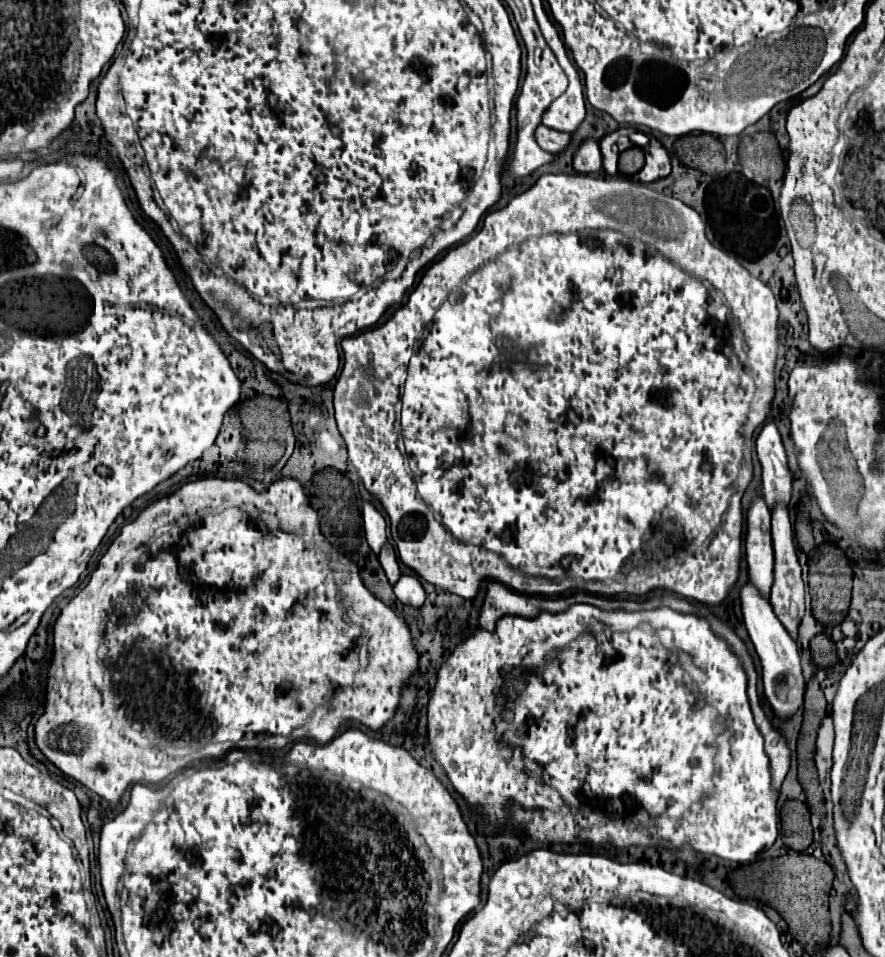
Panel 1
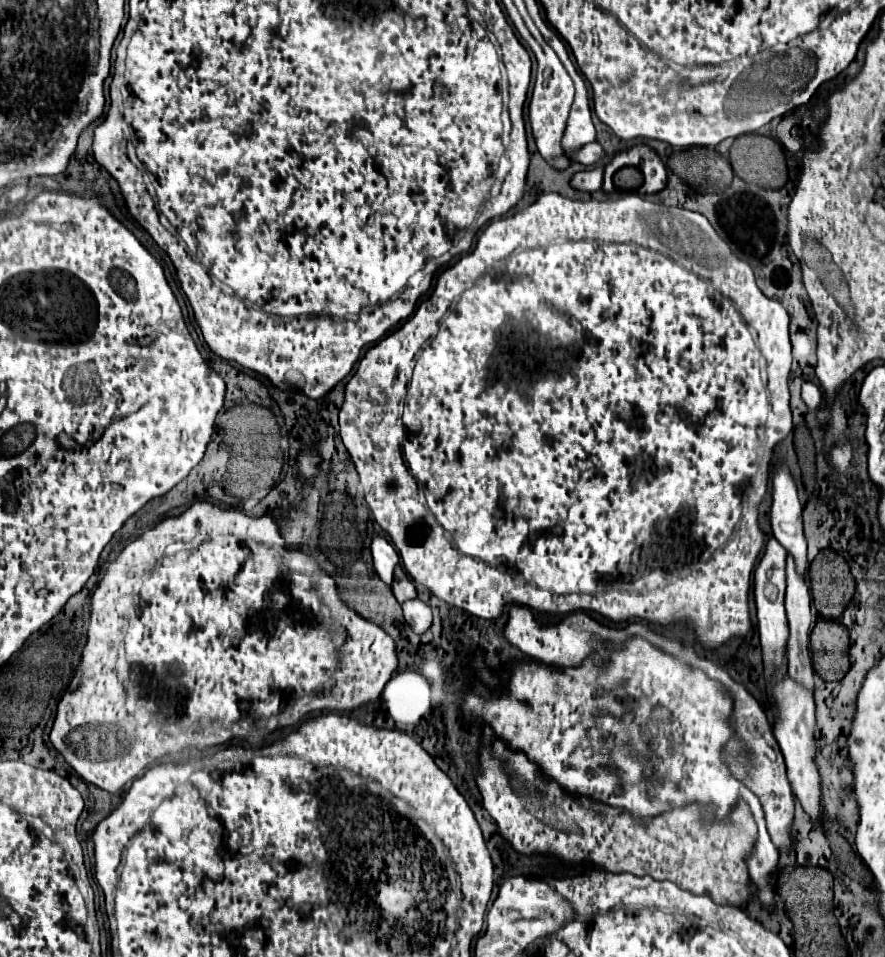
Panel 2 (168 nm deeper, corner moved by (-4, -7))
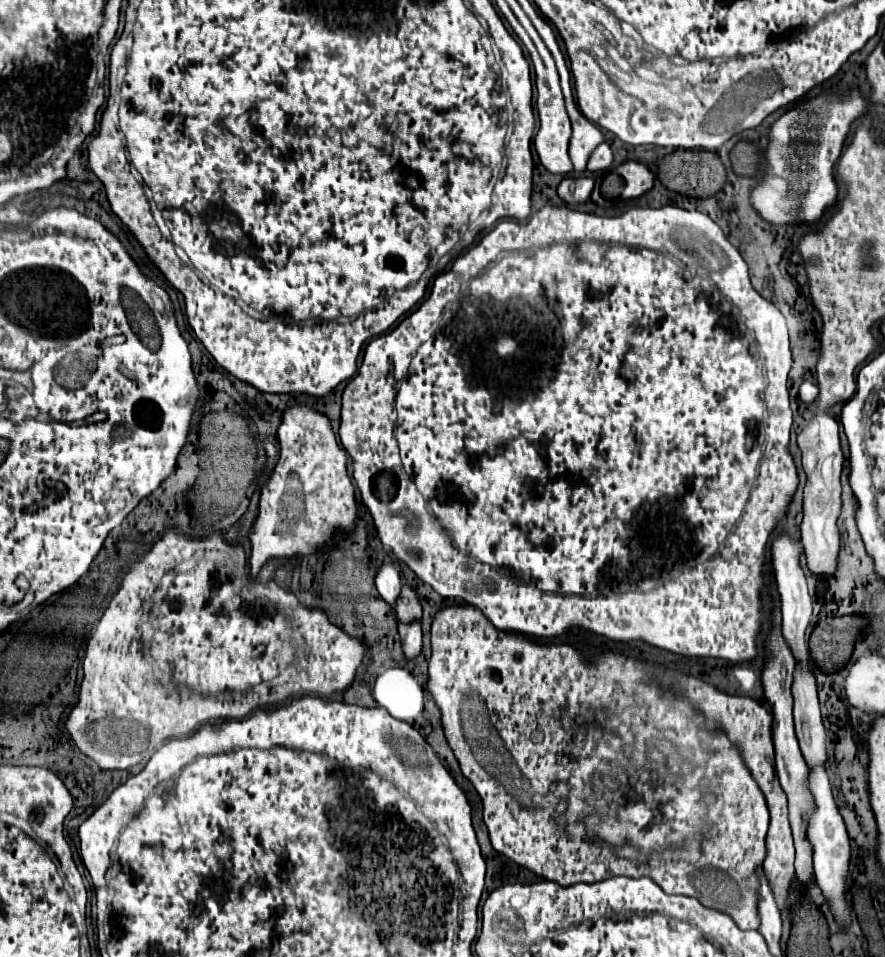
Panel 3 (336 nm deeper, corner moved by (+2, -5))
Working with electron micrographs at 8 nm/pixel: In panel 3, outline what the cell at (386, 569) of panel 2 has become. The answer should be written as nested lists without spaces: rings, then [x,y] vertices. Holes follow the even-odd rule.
[[[385,561],[379,571],[377,571],[377,577],[375,577],[375,585],[377,585],[377,591],[379,595],[389,603],[389,605],[395,605],[395,599],[401,591],[401,581],[399,581],[399,573],[397,569],[393,567],[391,561]]]

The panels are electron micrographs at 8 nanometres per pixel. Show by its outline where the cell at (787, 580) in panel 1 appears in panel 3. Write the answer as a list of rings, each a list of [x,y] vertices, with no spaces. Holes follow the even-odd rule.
[[[801,661],[795,663],[791,693],[793,693],[795,733],[799,739],[801,753],[809,765],[825,763],[827,733],[821,721],[819,701],[817,701],[817,683],[815,683],[815,675]]]

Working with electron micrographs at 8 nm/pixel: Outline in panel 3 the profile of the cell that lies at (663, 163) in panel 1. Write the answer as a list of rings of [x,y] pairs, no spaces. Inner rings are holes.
[[[625,161],[615,171],[625,179],[625,191],[623,191],[625,199],[641,197],[653,187],[653,181],[655,181],[653,173],[647,169],[647,165],[639,161]]]

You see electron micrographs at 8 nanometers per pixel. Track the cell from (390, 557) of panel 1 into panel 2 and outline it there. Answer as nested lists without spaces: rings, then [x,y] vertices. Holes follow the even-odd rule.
[[[401,565],[397,567],[397,573],[395,573],[393,595],[395,595],[395,599],[397,599],[399,603],[405,603],[405,601],[417,597],[417,589],[415,589],[415,585],[411,583],[411,579],[407,577],[407,573],[405,573],[405,569],[403,569]]]

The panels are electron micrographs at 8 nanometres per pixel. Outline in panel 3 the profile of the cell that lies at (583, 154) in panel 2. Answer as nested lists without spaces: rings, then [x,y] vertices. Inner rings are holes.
[[[601,143],[601,145],[593,151],[593,155],[589,157],[587,169],[589,169],[589,171],[607,171],[607,169],[611,167],[611,163],[613,163],[613,153],[611,153],[611,149],[609,149],[607,143]]]

